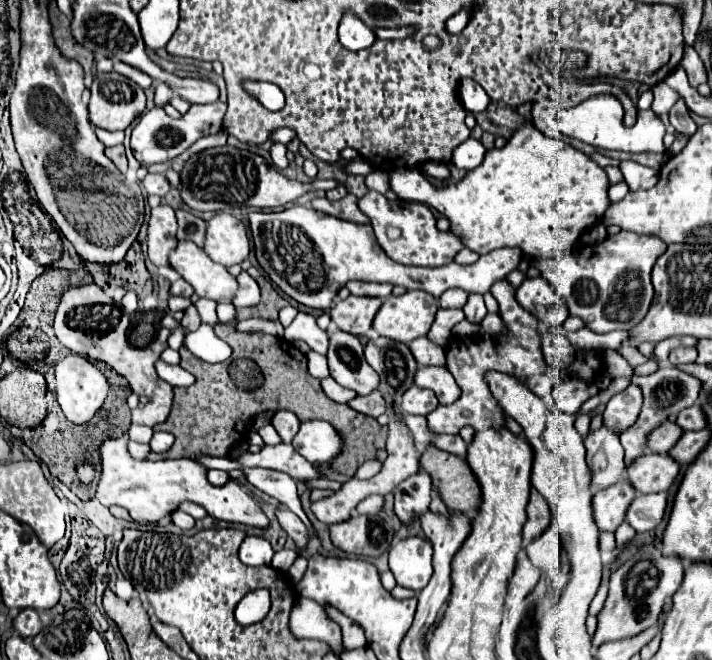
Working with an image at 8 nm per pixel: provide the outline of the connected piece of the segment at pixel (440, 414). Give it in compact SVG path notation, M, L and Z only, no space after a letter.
M502 278L496 286L496 298L500 304L500 316L504 322L502 334L476 334L476 336L452 336L446 346L446 366L456 378L462 394L458 402L452 406L438 406L428 420L428 430L434 434L458 434L464 426L472 426L474 430L486 428L502 428L506 426L508 414L502 412L494 394L490 394L490 386L486 386L486 370L498 370L518 378L532 394L538 394L542 400L550 400L552 388L558 382L560 374L552 366L546 366L546 358L542 358L540 346L540 332L538 332L538 318L534 314L526 314L518 302L514 302L514 286Z

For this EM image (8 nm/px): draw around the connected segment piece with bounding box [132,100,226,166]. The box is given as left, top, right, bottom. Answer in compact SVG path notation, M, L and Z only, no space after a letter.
M218 100L214 104L192 104L190 110L180 116L180 118L170 118L162 108L152 108L150 112L142 114L140 122L132 130L132 152L134 158L142 164L158 164L158 162L168 162L188 150L198 138L210 136L222 130L222 118L226 114L226 102Z

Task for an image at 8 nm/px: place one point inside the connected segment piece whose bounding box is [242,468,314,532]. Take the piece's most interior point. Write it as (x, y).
(277, 484)

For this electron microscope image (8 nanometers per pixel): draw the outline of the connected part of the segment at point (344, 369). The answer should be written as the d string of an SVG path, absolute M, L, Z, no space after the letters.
M336 330L330 334L328 366L332 378L358 396L368 396L380 386L378 374L374 374L374 368L364 358L362 344L348 332Z

